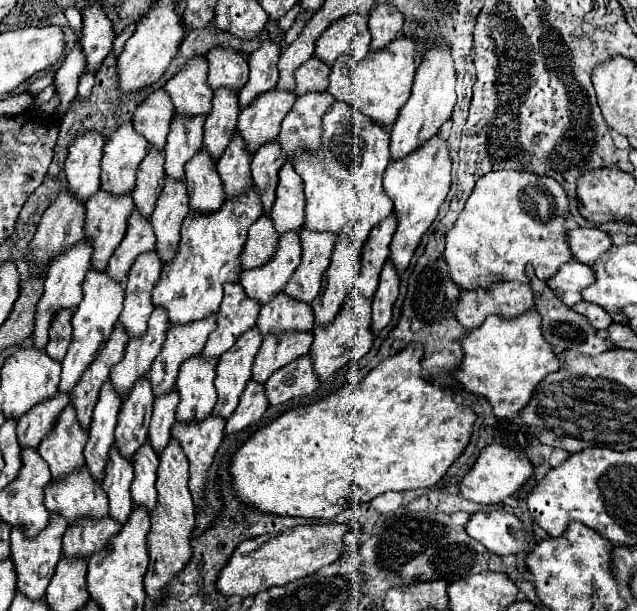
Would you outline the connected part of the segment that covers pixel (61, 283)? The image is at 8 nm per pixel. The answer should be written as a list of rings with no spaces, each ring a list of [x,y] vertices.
[[[80,241],[74,247],[70,247],[66,253],[58,255],[54,259],[54,263],[50,263],[48,273],[46,273],[46,281],[44,281],[44,293],[38,301],[36,327],[34,327],[34,333],[32,333],[34,347],[38,351],[46,349],[44,345],[46,345],[50,323],[54,321],[54,315],[58,315],[58,311],[62,311],[62,309],[76,309],[78,303],[82,301],[82,283],[84,283],[86,269],[90,269],[90,255],[92,255],[92,247],[86,245],[84,241]]]

